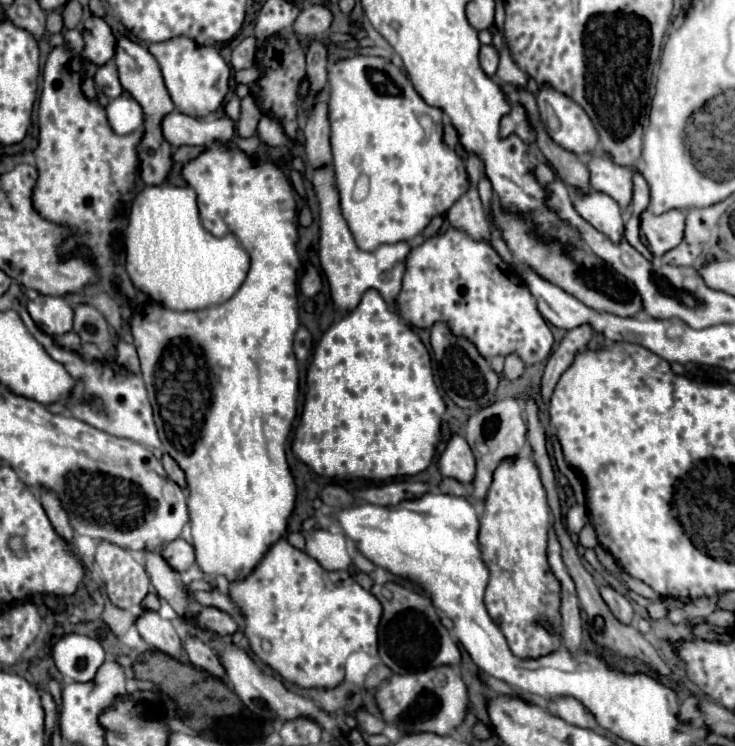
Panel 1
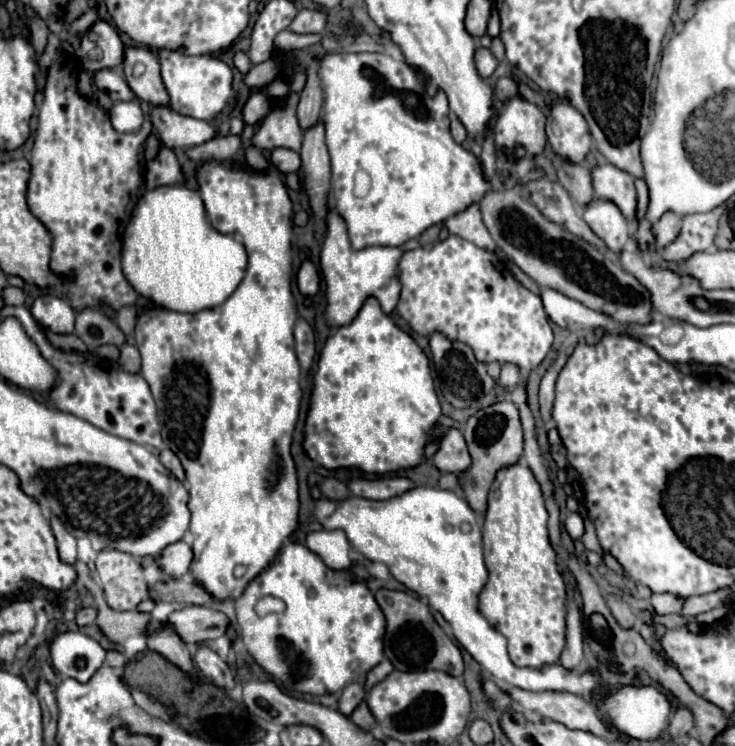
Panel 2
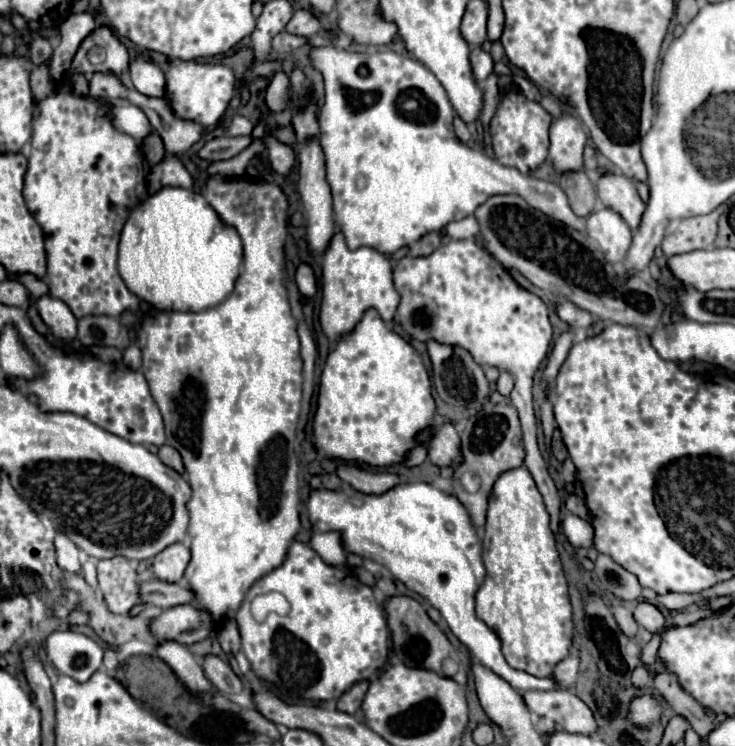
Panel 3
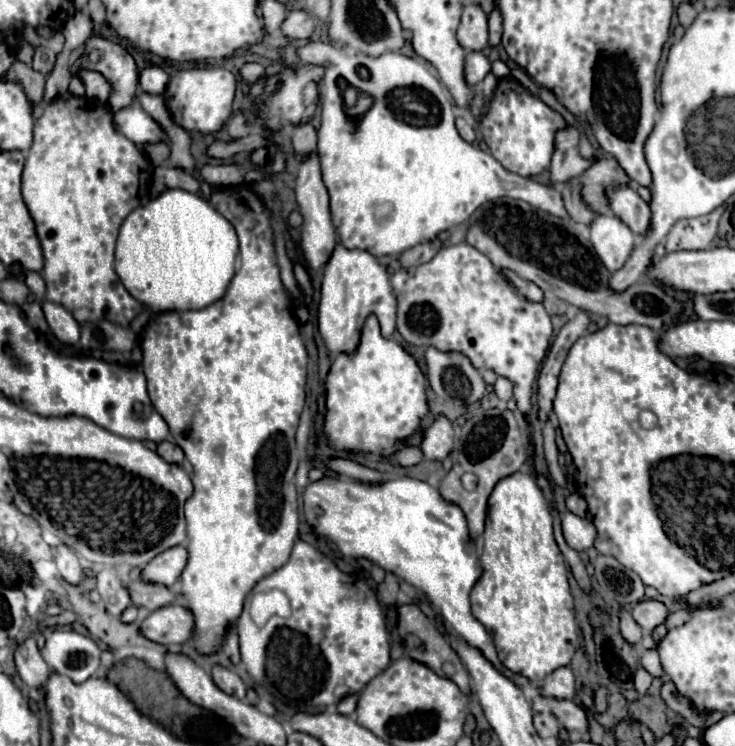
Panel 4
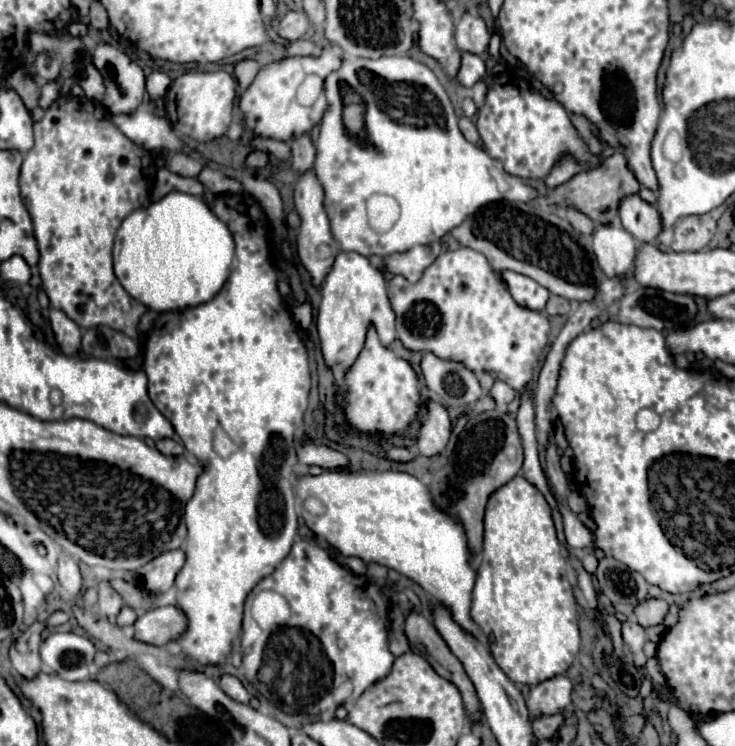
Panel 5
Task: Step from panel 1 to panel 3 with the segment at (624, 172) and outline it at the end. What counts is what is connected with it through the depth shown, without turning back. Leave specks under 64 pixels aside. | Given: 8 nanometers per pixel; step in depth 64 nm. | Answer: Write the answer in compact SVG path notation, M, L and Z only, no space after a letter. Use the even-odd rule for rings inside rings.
M614 170L598 174L596 192L604 206L616 210L632 230L638 228L644 204L636 192L636 184L628 176L618 174Z

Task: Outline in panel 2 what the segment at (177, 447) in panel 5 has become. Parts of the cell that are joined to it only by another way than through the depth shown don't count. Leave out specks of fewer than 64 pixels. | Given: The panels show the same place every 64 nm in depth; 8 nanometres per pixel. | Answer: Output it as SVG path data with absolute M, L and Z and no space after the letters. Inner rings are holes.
M162 450L160 452L160 462L172 472L172 476L176 476L178 480L184 480L184 470L182 470L182 464L180 464L180 460L176 458L176 454L172 452L172 450Z

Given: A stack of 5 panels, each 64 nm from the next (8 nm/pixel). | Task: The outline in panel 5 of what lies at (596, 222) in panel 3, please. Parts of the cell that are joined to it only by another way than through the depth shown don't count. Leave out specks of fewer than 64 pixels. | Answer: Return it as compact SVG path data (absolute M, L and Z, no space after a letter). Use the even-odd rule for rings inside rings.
M620 222L596 224L592 246L606 276L624 276L630 272L636 256L636 240L624 232Z

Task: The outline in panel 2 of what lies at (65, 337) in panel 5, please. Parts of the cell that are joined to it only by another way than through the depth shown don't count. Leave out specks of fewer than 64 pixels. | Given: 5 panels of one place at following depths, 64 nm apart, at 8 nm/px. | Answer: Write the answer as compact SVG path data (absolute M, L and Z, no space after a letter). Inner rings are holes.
M40 294L32 306L30 312L34 316L34 320L50 332L56 334L72 334L74 332L74 308L62 300L60 296L54 294Z

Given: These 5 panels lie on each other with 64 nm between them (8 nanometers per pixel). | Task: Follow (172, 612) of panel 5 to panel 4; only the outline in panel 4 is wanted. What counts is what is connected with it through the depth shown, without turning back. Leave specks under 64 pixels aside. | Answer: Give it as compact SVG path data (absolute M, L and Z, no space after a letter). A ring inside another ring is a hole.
M170 604L162 606L156 612L152 612L142 624L142 632L152 642L172 646L172 644L184 644L190 642L194 636L194 616L192 612L182 604Z

